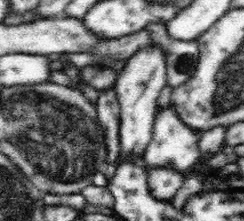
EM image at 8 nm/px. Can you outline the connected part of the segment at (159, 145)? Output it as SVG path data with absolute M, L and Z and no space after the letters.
M170 103L167 109L156 112L153 135L144 153L144 166L150 171L152 166L169 166L187 176L191 166L201 161L202 149L199 148L200 131L191 128L186 121L180 119L176 107Z

